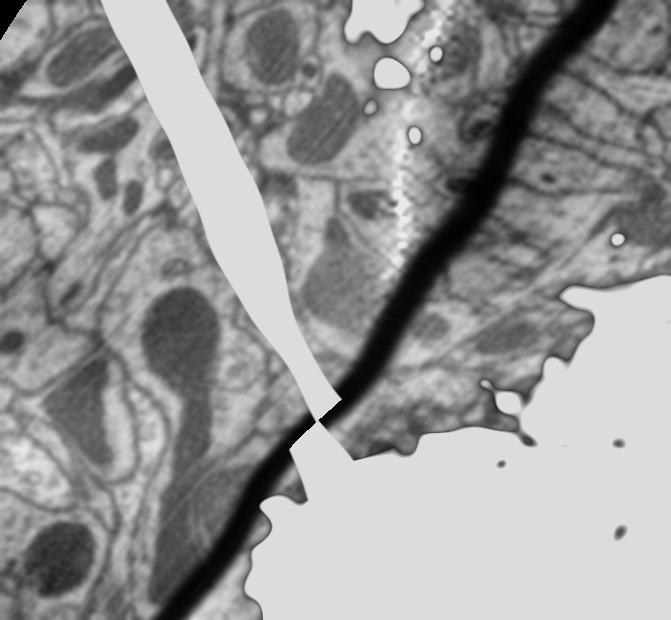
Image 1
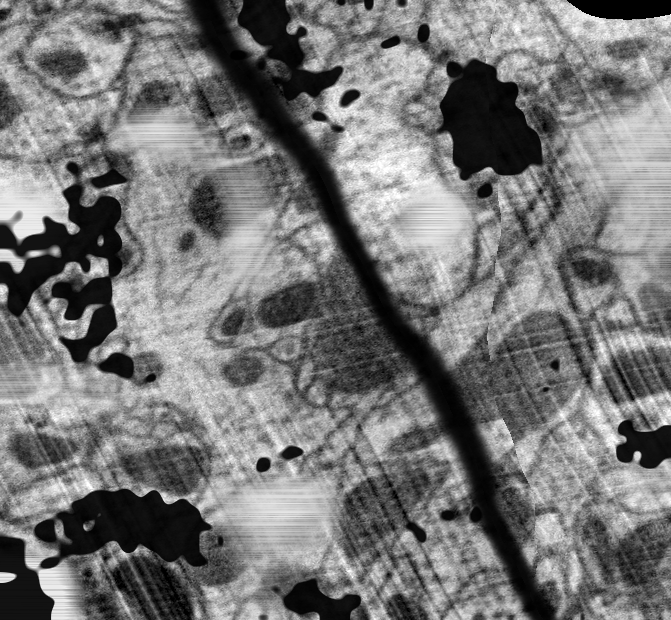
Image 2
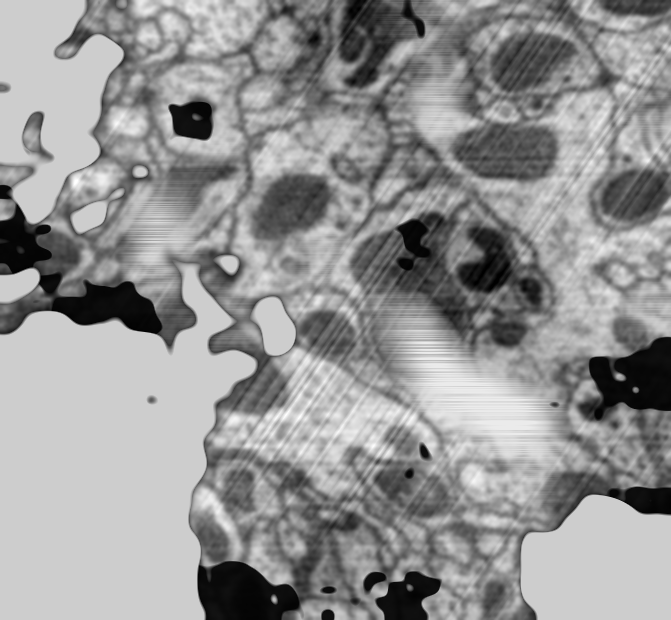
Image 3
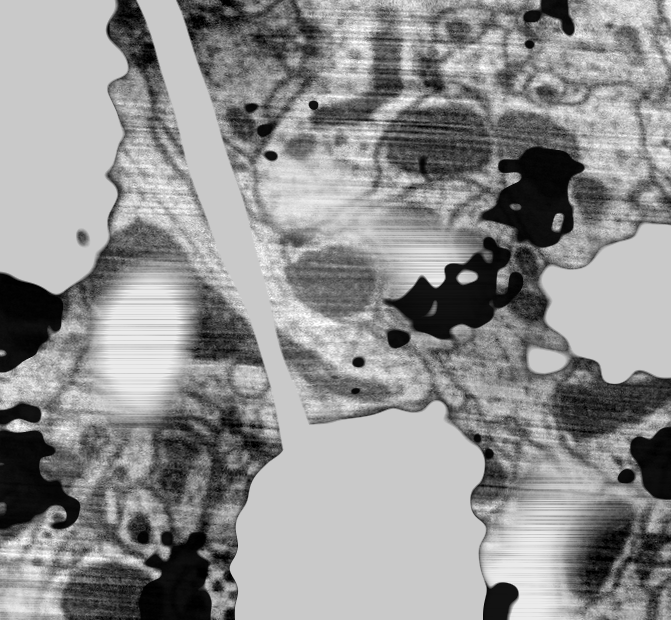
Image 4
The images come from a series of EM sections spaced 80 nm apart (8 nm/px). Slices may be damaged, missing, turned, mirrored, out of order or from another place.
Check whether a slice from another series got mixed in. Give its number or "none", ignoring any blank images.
none

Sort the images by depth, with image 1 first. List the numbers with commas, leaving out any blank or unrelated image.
1, 3, 2, 4

